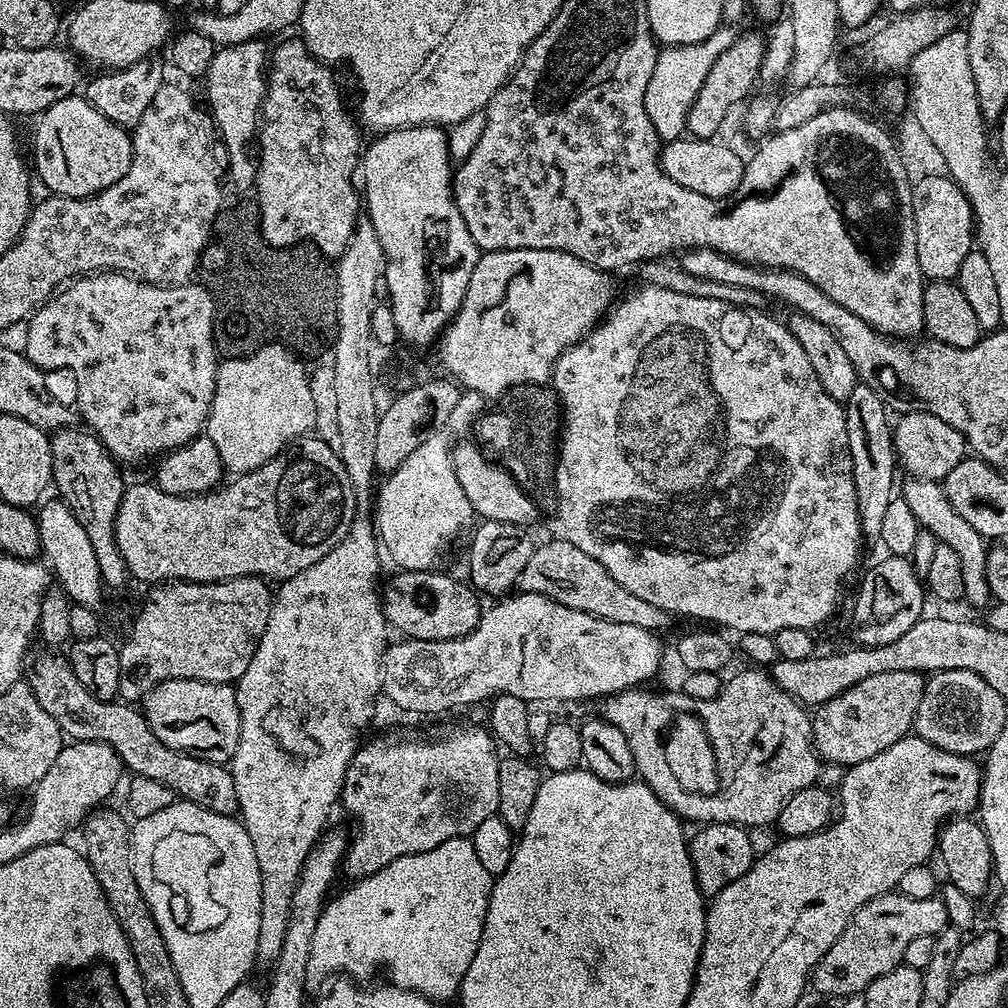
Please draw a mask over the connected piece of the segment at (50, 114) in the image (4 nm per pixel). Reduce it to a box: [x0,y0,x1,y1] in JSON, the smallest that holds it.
[32,94,132,196]

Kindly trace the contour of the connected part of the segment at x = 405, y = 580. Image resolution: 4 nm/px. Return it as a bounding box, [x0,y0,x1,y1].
[383,570,482,640]

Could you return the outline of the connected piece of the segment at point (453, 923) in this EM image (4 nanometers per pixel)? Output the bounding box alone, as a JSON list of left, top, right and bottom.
[308,836,494,1002]

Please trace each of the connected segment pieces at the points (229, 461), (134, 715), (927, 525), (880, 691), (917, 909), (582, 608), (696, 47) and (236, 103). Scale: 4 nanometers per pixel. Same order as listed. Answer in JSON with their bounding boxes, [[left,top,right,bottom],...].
[[210,342,318,474],[26,650,237,816],[900,478,992,609],[812,670,926,766],[811,890,949,997],[517,538,674,632],[646,26,738,141],[202,39,270,189]]

